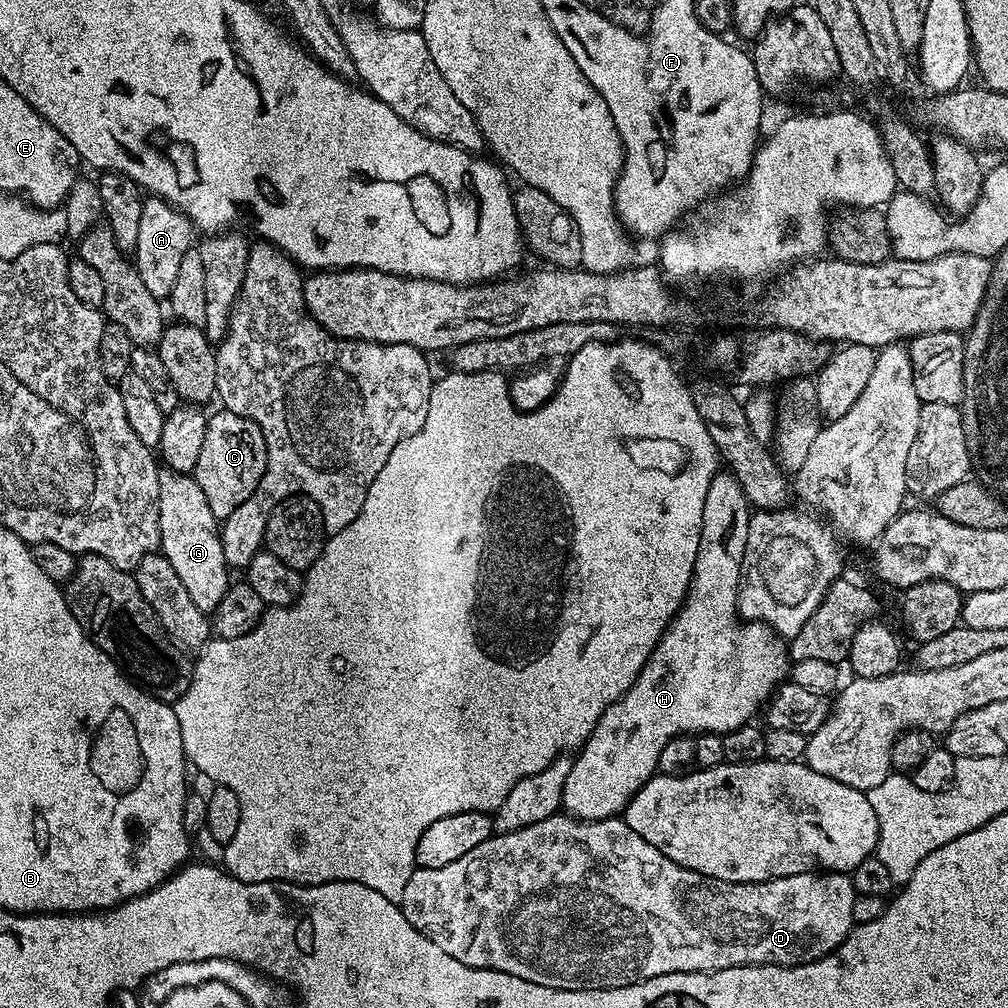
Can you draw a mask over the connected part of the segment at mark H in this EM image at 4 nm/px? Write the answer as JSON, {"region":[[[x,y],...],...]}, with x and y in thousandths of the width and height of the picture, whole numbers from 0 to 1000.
{"region":[[[715,467],[707,474],[704,480],[704,486],[700,490],[700,498],[696,506],[696,526],[694,527],[694,537],[692,538],[692,550],[688,569],[687,570],[687,582],[683,584],[683,592],[676,599],[675,604],[671,606],[670,613],[660,625],[658,633],[651,638],[651,643],[645,649],[645,653],[641,657],[641,661],[633,669],[633,673],[625,681],[625,685],[621,685],[621,688],[617,692],[613,692],[606,700],[598,706],[593,712],[593,716],[589,720],[583,735],[570,747],[567,763],[564,771],[562,772],[562,780],[560,781],[560,797],[559,805],[564,810],[571,811],[572,813],[606,813],[614,811],[619,803],[623,801],[623,797],[629,792],[629,788],[633,788],[633,784],[648,770],[652,769],[655,753],[657,752],[657,744],[661,744],[661,738],[670,730],[681,730],[684,728],[697,728],[700,726],[708,726],[717,728],[724,724],[732,724],[738,718],[747,717],[751,712],[750,705],[757,703],[759,699],[766,693],[766,688],[770,686],[772,680],[783,670],[784,667],[784,647],[780,642],[779,636],[771,631],[770,627],[764,620],[752,615],[741,615],[735,612],[732,606],[732,600],[736,590],[736,572],[738,570],[738,551],[740,550],[740,538],[742,537],[742,523],[744,522],[744,514],[747,505],[742,499],[740,490],[736,486],[736,482],[732,478],[730,471],[725,467]]]}

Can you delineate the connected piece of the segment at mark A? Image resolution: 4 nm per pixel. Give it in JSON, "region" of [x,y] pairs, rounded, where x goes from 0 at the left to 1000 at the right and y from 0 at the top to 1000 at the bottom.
{"region":[[[148,193],[144,197],[141,217],[137,220],[137,240],[133,247],[133,261],[141,274],[141,280],[155,297],[165,298],[171,291],[181,256],[185,253],[185,248],[192,244],[190,230],[192,231],[192,223],[185,211],[179,210],[172,202],[157,194]]]}

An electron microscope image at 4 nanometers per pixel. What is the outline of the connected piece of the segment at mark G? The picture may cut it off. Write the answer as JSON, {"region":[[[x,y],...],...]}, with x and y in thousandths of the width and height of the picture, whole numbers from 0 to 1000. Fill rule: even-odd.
{"region":[[[160,467],[157,518],[158,547],[169,558],[169,562],[173,562],[181,581],[185,581],[188,593],[192,593],[192,601],[204,609],[213,608],[216,597],[220,597],[228,582],[228,562],[220,546],[219,521],[212,514],[212,506],[208,506],[204,490],[200,490],[200,482],[196,482],[193,471]]]}

